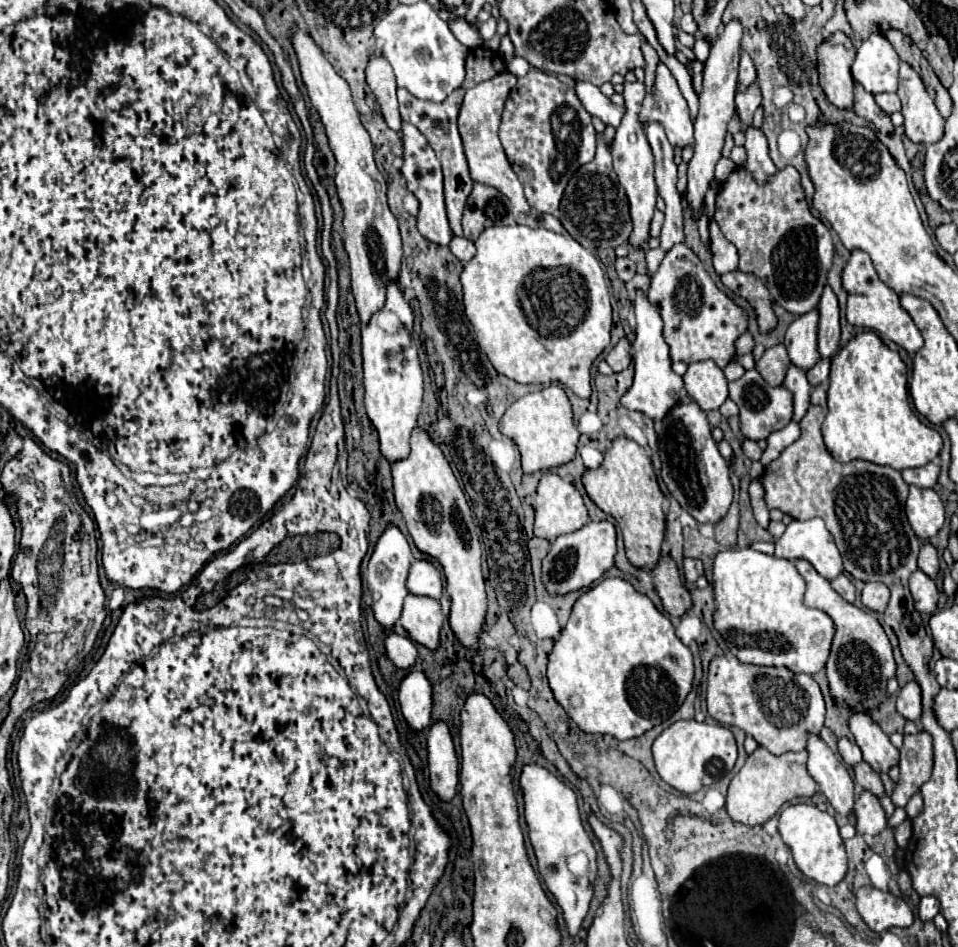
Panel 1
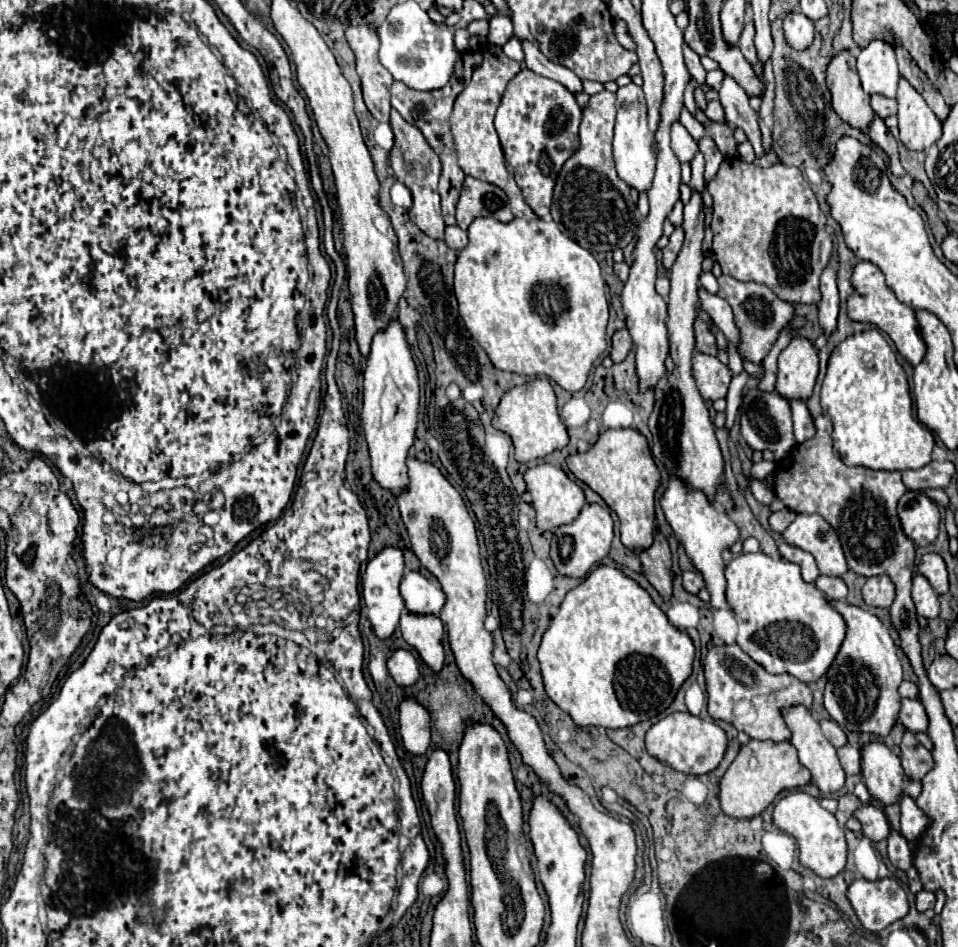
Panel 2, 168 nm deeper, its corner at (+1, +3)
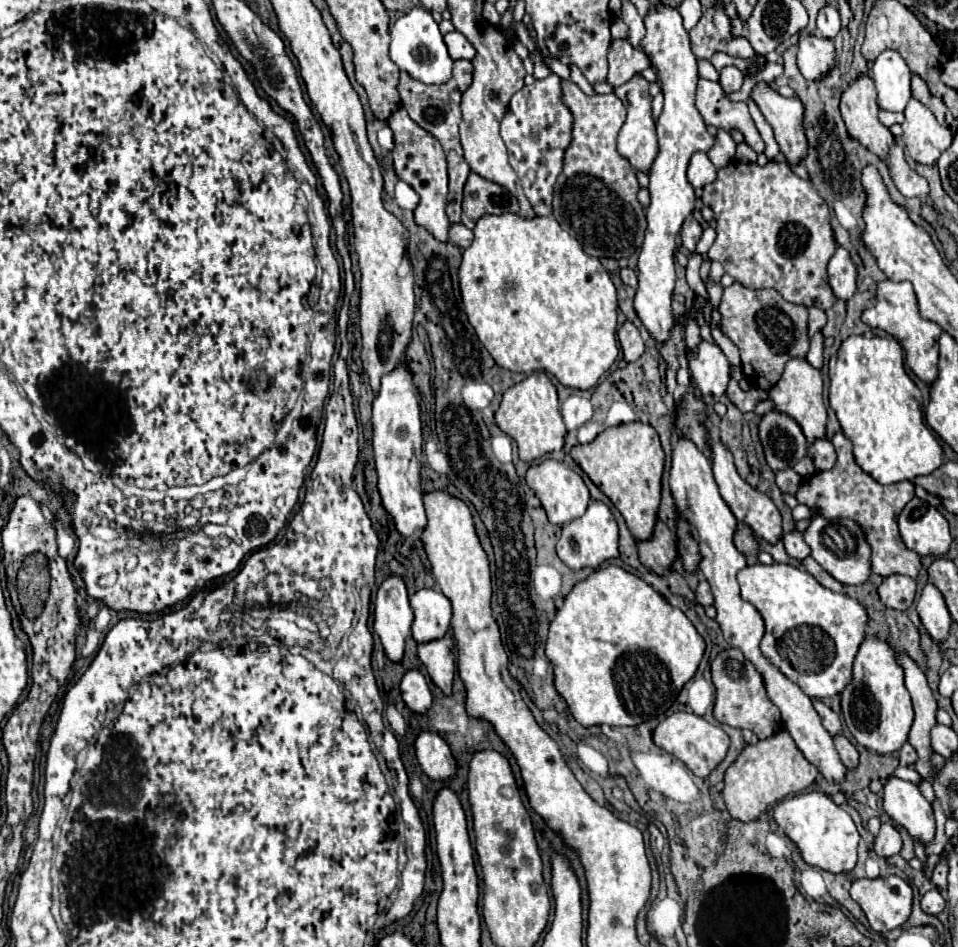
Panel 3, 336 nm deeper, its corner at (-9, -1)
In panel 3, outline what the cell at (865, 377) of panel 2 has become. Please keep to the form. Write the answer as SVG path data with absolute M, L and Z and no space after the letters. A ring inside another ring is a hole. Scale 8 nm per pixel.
M850 336L842 342L840 350L829 361L829 405L834 410L840 428L854 444L854 456L860 468L868 472L880 484L894 484L902 480L914 480L916 476L932 474L942 464L942 446L924 424L922 394L910 380L902 362L902 348L898 340L890 336Z

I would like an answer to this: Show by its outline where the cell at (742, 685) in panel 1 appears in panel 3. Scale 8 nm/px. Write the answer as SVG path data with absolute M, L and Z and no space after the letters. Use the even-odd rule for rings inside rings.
M726 648L722 650L710 664L712 670L712 682L716 686L716 702L714 702L714 718L722 724L734 726L734 728L748 728L754 730L758 738L768 738L776 734L782 728L780 712L778 708L768 700L764 692L762 676L748 664L744 654L738 648Z

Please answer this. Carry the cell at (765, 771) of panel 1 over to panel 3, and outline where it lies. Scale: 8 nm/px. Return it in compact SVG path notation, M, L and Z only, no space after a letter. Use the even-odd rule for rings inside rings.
M780 730L770 738L758 740L758 744L748 744L734 764L724 774L722 798L732 818L750 822L766 812L772 804L786 798L788 794L798 794L814 784L818 770L810 764L804 754L796 748L788 730Z

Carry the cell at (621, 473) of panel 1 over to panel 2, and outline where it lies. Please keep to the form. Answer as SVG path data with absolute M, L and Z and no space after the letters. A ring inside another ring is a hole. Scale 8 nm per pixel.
M620 428L602 432L588 452L568 456L568 468L618 514L622 542L628 550L642 552L652 546L656 522L654 496L660 486L660 472L652 460L646 438L638 430Z

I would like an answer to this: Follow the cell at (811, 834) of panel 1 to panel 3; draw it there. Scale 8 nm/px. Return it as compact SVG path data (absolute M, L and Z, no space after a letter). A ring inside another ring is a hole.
M812 790L806 794L802 792L792 798L780 800L774 808L774 820L778 824L778 830L784 832L794 842L802 860L808 866L828 872L850 872L857 863L860 834L850 814L836 806L826 794Z

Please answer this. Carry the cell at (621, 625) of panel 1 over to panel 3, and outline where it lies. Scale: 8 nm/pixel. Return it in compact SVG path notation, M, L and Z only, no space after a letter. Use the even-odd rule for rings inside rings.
M610 564L594 570L564 596L548 628L546 656L554 664L556 690L582 726L636 726L668 712L682 686L696 674L704 648L704 638L680 608L668 604L642 578ZM584 596L588 596L588 662L584 662Z

